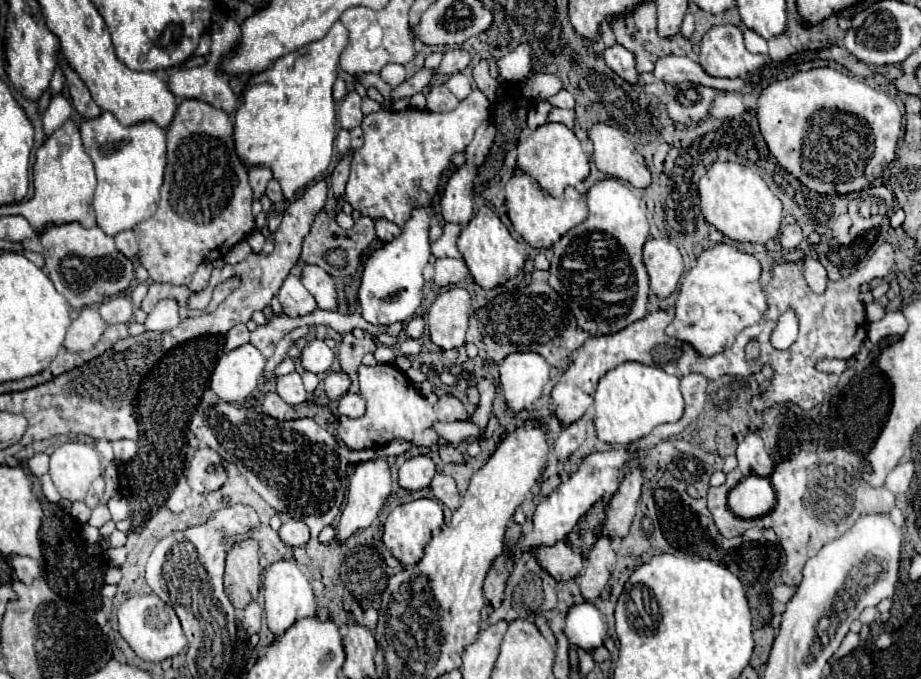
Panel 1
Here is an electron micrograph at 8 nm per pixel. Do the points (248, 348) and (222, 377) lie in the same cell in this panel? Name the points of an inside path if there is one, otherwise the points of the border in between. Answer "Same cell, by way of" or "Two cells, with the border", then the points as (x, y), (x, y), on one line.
Same cell, by way of (231, 360)

